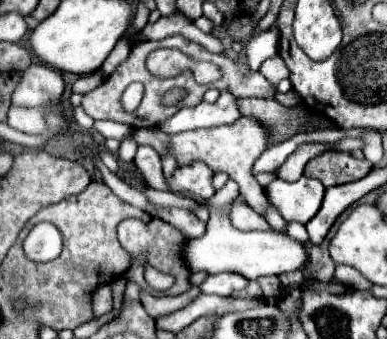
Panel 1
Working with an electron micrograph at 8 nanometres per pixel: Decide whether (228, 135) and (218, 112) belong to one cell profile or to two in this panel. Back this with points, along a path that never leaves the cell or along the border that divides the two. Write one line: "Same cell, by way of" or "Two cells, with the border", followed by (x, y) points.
Two cells, with the border (159, 128), (160, 130), (163, 130), (166, 134), (179, 134), (180, 132), (210, 129), (230, 125), (236, 122), (236, 120), (239, 120), (242, 116)

